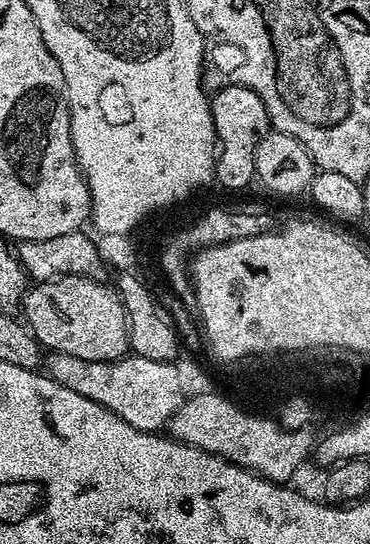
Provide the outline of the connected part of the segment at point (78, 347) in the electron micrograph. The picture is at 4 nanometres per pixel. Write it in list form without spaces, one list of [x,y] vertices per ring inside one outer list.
[[[63,274],[56,276],[50,282],[39,282],[31,285],[27,289],[22,304],[20,307],[21,313],[26,313],[24,317],[25,325],[28,327],[31,334],[38,339],[38,345],[50,352],[67,354],[68,356],[76,356],[80,360],[88,360],[89,362],[115,362],[118,358],[127,357],[130,350],[130,325],[126,322],[126,309],[122,303],[122,297],[118,295],[117,289],[113,285],[105,286],[102,282],[97,282],[99,279],[94,276],[83,276],[80,274]]]

